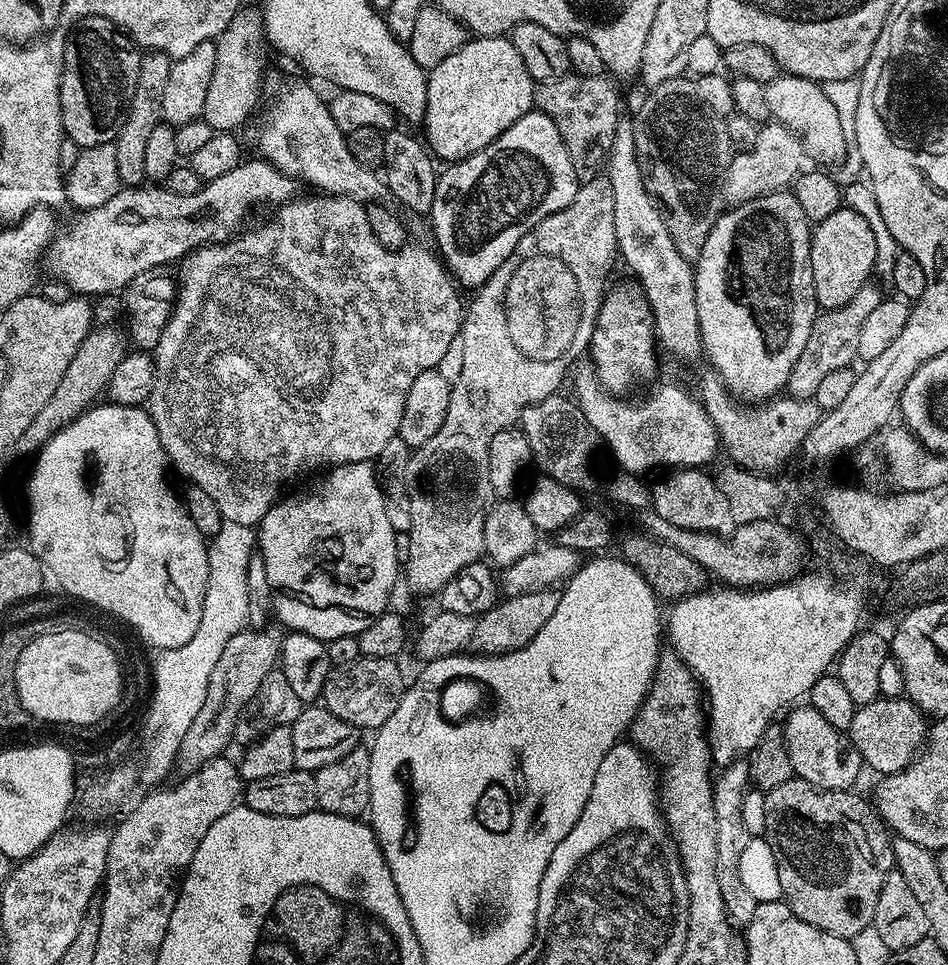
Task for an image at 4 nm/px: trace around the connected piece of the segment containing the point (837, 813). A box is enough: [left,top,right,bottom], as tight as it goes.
[763,778,894,938]

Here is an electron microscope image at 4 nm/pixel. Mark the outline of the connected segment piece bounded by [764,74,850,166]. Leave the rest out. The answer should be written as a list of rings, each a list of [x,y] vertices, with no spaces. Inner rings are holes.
[[[781,74],[774,82],[764,85],[768,115],[777,124],[785,124],[802,142],[805,157],[812,160],[813,165],[828,166],[840,160],[850,152],[849,137],[842,130],[842,122],[838,122],[838,110],[826,98],[823,87],[817,81],[806,76],[789,76]]]

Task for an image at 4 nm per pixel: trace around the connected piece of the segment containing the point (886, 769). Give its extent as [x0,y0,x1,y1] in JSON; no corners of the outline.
[846,698,930,774]

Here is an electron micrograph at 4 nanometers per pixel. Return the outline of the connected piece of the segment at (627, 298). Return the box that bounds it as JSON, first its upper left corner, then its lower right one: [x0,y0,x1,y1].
[590,283,660,394]

